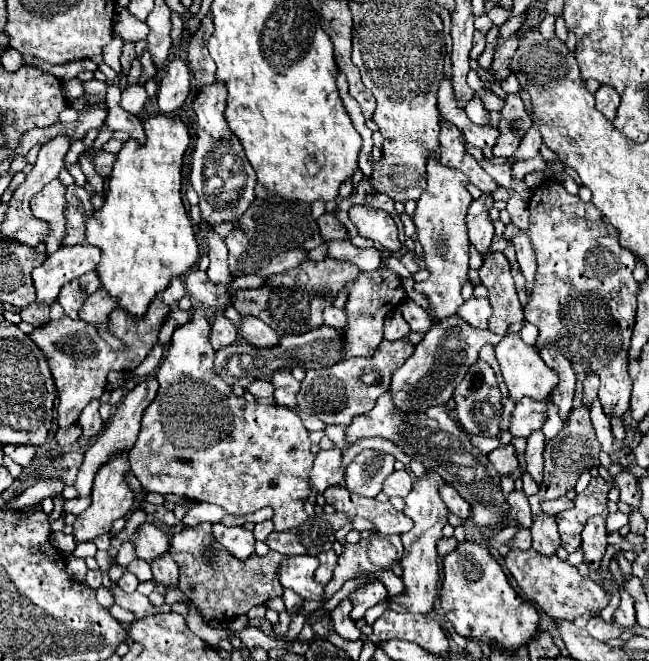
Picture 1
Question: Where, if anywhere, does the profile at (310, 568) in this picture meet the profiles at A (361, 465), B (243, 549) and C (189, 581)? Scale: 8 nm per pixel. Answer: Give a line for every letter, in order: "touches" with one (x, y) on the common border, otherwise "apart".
A: apart
B: apart
C: touches (277, 571)

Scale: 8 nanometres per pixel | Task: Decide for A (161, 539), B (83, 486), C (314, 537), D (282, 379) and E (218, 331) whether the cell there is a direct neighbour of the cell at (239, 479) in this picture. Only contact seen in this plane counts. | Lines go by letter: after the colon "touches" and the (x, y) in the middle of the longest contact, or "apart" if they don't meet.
A: apart
B: touches (144, 410)
C: touches (291, 529)
D: touches (285, 406)
E: touches (208, 333)

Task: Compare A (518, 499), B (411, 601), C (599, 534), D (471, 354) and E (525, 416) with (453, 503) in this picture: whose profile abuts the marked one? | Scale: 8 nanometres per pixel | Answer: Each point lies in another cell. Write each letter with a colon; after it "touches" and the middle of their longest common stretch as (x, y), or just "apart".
A: apart
B: touches (441, 497)
C: apart
D: apart
E: apart

